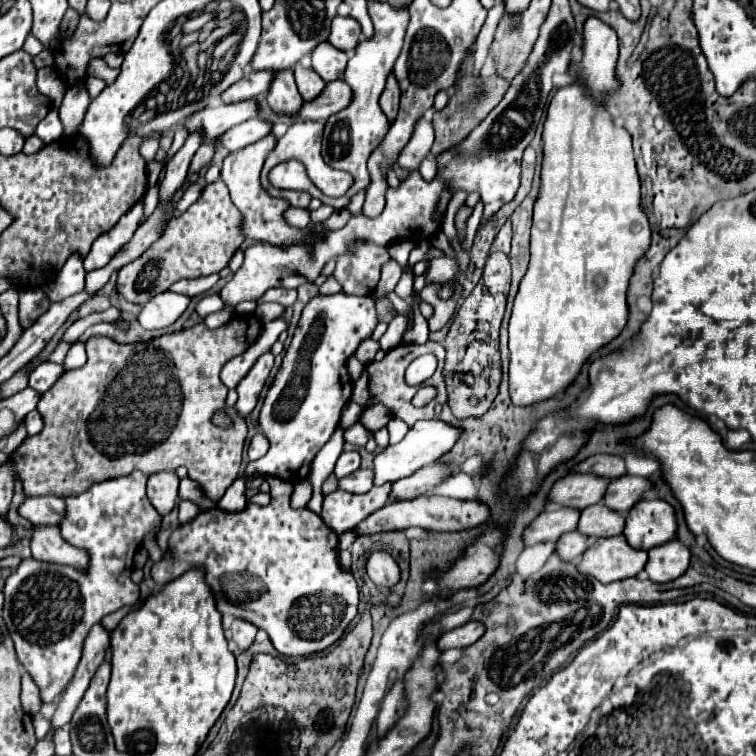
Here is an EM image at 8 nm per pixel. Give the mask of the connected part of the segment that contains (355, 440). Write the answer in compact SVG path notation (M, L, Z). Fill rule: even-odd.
M355 421L351 427L347 427L347 429L345 429L345 435L343 435L343 439L345 439L347 443L359 445L359 447L365 447L367 437L369 437L369 433L367 433L367 429L365 429L359 421Z

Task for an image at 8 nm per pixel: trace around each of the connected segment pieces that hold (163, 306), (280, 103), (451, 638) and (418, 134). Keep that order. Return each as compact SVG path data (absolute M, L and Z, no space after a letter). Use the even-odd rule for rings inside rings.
M163 291L143 305L143 311L139 315L139 323L151 331L165 329L179 319L179 315L187 309L187 305L189 305L187 295Z
M291 69L275 71L271 87L267 91L267 103L273 113L297 113L297 109L301 109L303 99L297 91Z
M469 621L457 629L451 629L451 631L445 631L439 641L437 641L437 647L441 651L447 651L451 647L469 647L473 645L477 639L481 639L485 633L485 625L481 621Z
M421 117L413 127L413 137L409 139L409 143L401 149L397 157L399 165L407 171L417 171L419 163L427 157L431 145L433 145L433 125L431 121Z

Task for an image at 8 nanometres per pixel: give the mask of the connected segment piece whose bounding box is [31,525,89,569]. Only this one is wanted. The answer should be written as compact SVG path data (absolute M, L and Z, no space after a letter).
M35 525L31 535L31 553L41 561L53 561L63 565L77 565L85 569L89 557L83 551L73 549L65 539L61 539L57 525Z

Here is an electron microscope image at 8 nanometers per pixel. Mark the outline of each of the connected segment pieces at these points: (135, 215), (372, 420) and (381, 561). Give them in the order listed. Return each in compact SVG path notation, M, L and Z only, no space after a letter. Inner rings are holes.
M137 203L133 209L129 209L129 213L125 213L125 217L121 217L121 221L109 233L101 235L91 245L91 253L85 257L85 269L99 269L107 265L113 259L113 253L117 253L117 249L121 249L121 245L125 245L125 241L133 237L133 231L137 229L141 217L143 205Z
M378 403L371 407L366 407L361 413L361 423L369 427L371 431L377 431L379 427L385 427L391 419L391 413L382 404Z
M375 551L367 559L367 575L375 585L393 587L399 581L399 567L393 561L393 557L385 551Z

